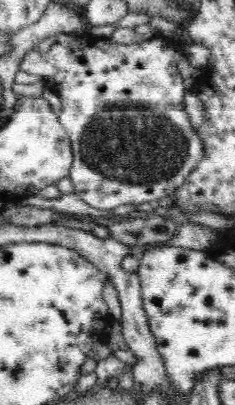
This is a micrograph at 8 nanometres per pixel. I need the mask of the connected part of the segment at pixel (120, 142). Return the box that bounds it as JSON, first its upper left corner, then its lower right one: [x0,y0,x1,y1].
[19,32,203,209]

